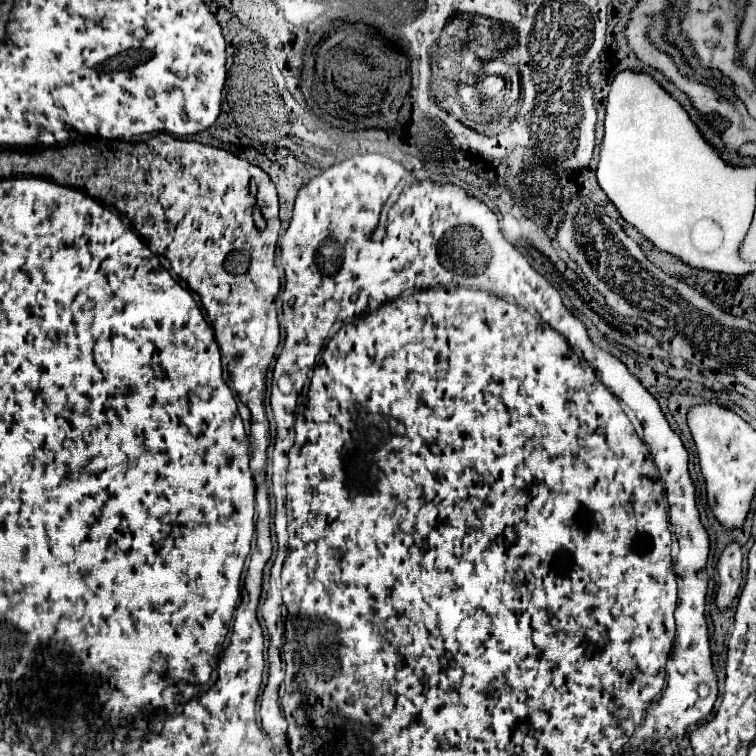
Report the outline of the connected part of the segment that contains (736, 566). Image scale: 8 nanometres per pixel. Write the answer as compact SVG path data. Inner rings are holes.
M731 544L723 550L719 562L717 562L717 570L719 570L719 590L717 590L717 598L715 604L717 608L723 612L727 608L734 609L734 600L737 592L741 588L741 580L743 580L743 572L741 572L741 548L739 544Z

